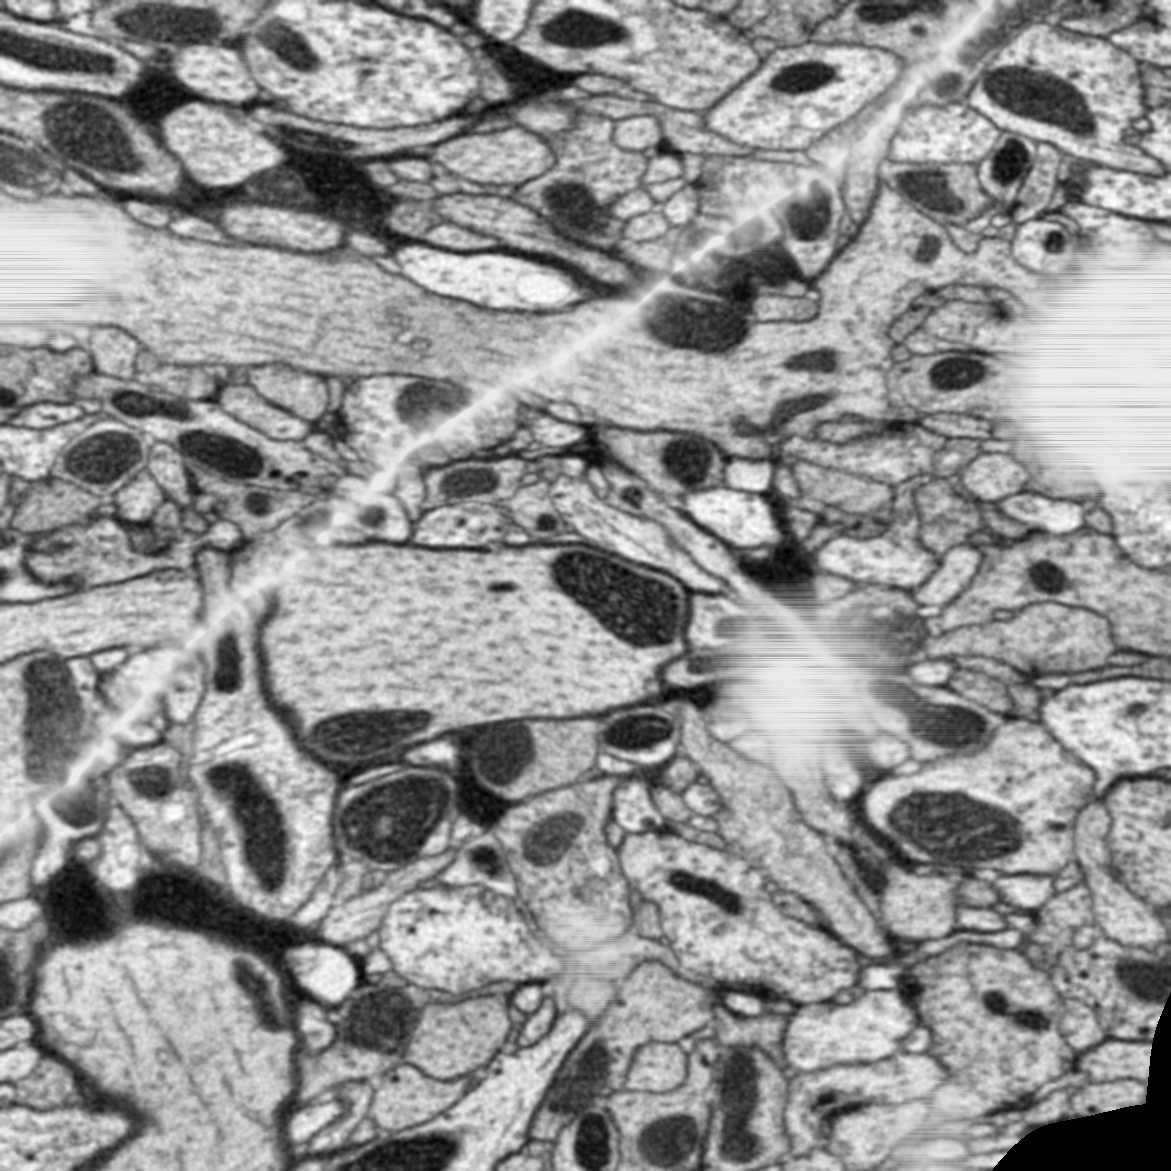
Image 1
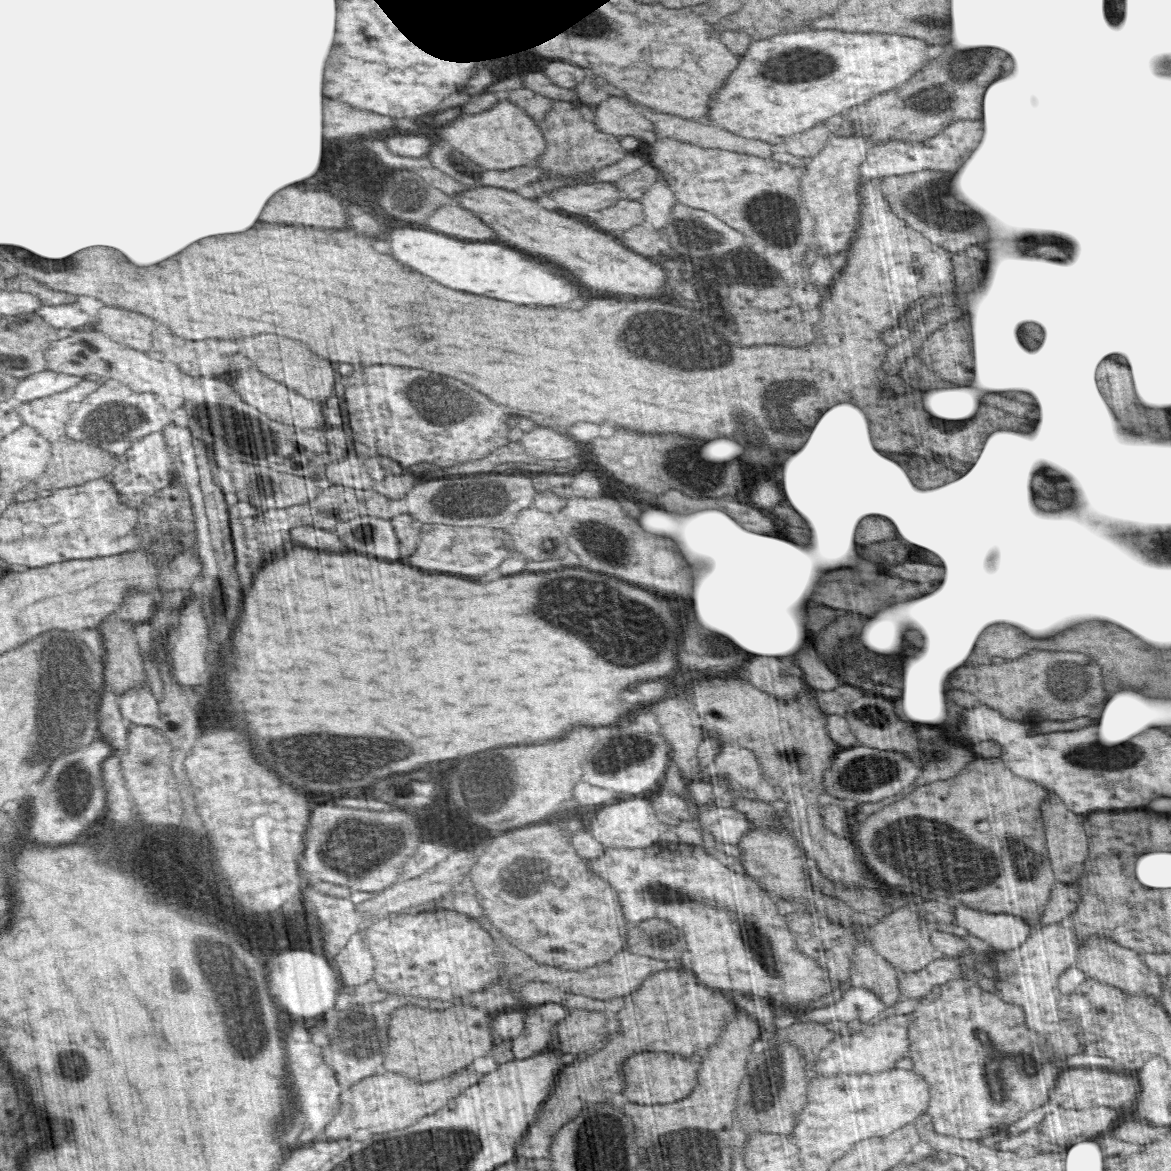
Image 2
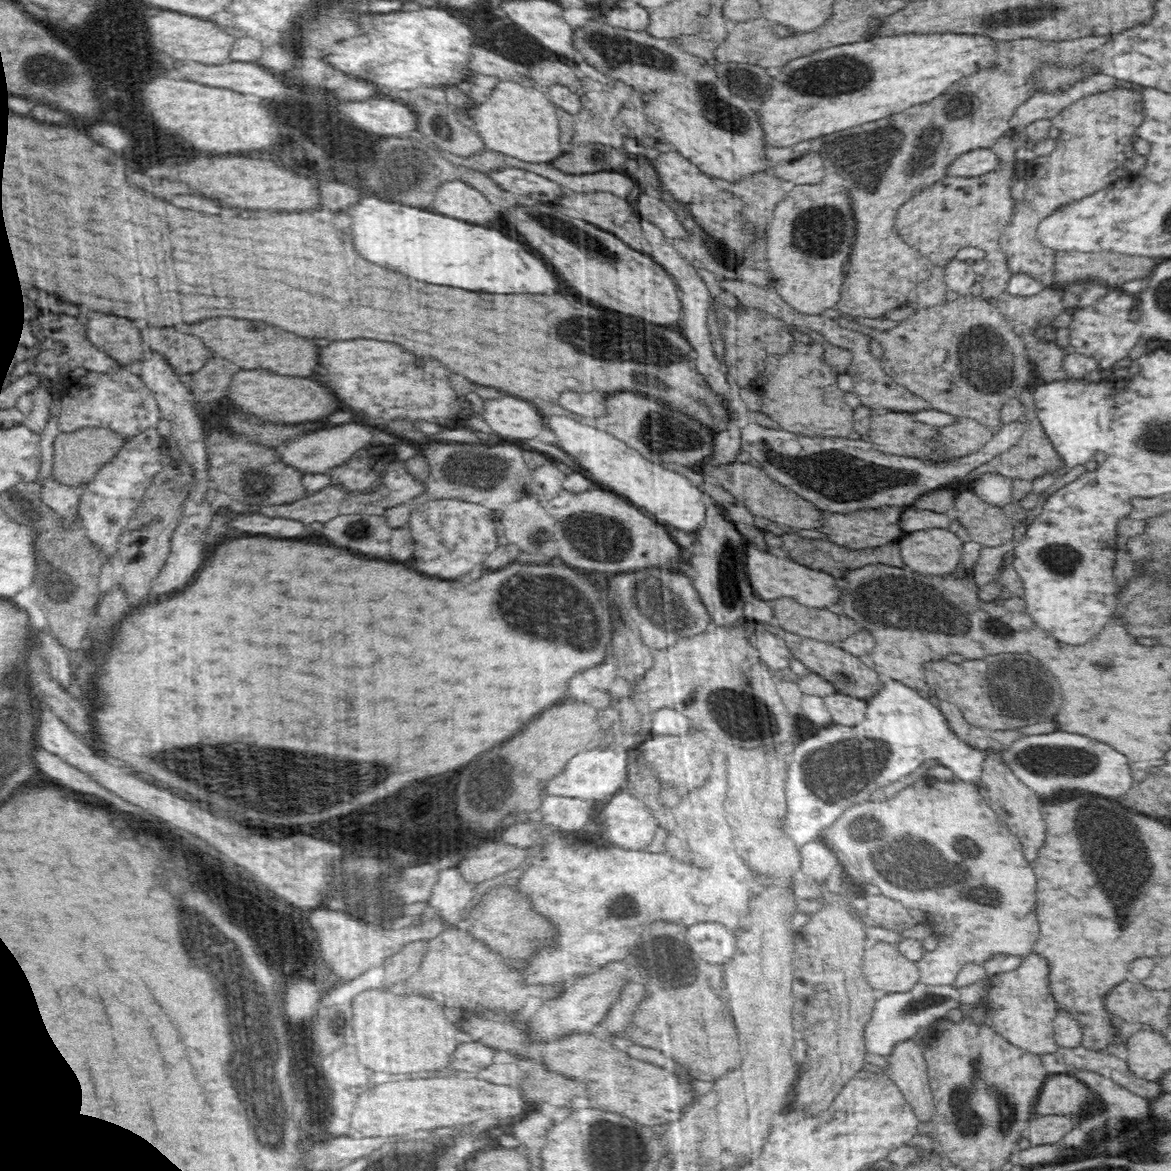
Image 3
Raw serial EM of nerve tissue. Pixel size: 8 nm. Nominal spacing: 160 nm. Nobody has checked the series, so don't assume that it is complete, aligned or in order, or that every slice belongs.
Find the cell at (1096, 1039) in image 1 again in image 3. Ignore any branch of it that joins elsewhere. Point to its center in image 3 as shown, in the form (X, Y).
(1020, 1008)

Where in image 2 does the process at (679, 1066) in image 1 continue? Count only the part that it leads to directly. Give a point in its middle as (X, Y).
(647, 1078)

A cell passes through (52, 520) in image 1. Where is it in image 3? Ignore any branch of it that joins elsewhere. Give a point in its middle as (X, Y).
(78, 458)

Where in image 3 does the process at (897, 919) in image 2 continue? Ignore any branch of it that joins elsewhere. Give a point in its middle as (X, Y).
(885, 968)

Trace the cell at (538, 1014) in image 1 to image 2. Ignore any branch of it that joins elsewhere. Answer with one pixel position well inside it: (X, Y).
(539, 1022)

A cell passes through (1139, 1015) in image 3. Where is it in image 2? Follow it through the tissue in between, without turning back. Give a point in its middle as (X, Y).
(1100, 960)

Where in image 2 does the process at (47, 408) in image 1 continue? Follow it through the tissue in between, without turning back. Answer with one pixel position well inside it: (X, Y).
(43, 384)

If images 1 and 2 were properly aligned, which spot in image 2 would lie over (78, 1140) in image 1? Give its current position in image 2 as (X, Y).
(56, 1135)

